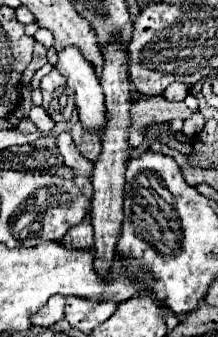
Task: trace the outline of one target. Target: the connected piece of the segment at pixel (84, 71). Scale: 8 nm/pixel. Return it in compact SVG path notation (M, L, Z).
M69 46L59 52L59 62L55 66L65 78L67 86L75 94L75 106L79 112L79 122L87 132L101 134L107 124L105 96L95 76L95 70L75 46Z

